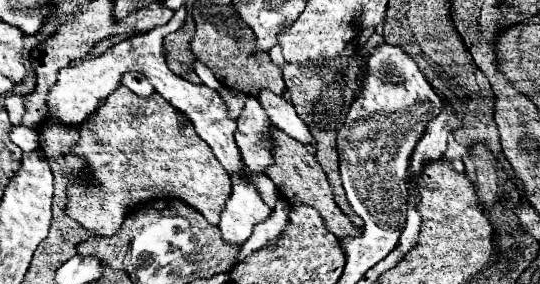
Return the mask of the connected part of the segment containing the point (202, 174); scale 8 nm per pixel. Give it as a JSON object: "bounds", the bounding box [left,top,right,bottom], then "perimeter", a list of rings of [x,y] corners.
{"bounds":[69,85,231,235],"perimeter":[[[119,85],[105,103],[91,113],[89,119],[85,119],[85,127],[81,127],[81,143],[73,147],[75,155],[81,155],[81,159],[87,161],[89,175],[95,175],[99,185],[85,181],[81,187],[73,187],[73,191],[69,191],[69,215],[99,235],[115,235],[133,207],[141,207],[153,199],[181,199],[195,207],[211,225],[217,225],[219,215],[225,209],[225,199],[231,191],[229,173],[221,167],[221,163],[217,163],[209,145],[193,131],[193,125],[179,129],[181,119],[183,113],[179,113],[161,95],[153,93],[149,97],[137,97],[127,87]]]}

